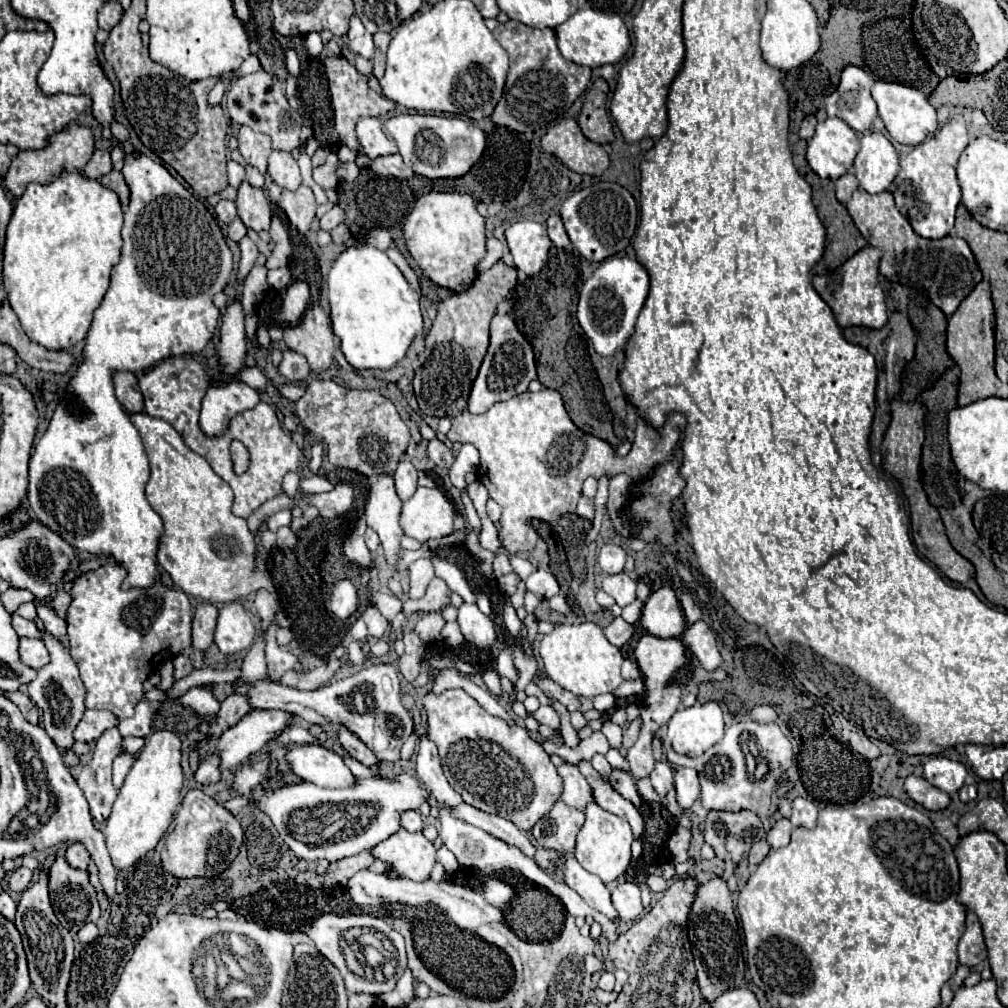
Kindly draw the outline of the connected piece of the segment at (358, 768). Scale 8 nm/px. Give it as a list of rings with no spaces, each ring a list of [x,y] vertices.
[[[345,758],[345,762],[347,762],[347,766],[351,768],[351,772],[357,776],[357,778],[381,778],[375,770],[369,770],[369,768],[365,768],[363,764],[359,764],[357,760],[353,760],[353,758]]]

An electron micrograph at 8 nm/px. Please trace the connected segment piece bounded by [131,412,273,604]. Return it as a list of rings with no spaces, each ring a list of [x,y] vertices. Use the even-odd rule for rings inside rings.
[[[141,412],[141,414],[131,414],[131,422],[141,434],[141,440],[151,464],[151,478],[147,482],[147,500],[151,508],[163,518],[163,524],[165,524],[165,534],[161,538],[157,558],[159,558],[161,568],[173,578],[175,586],[181,588],[189,596],[205,598],[213,604],[243,600],[251,592],[257,592],[259,588],[271,590],[273,588],[271,576],[255,572],[255,534],[251,534],[251,530],[247,528],[245,518],[237,518],[231,512],[231,506],[233,506],[231,486],[213,472],[213,468],[203,456],[189,450],[183,444],[183,438],[179,436],[179,432],[165,420],[159,420]]]

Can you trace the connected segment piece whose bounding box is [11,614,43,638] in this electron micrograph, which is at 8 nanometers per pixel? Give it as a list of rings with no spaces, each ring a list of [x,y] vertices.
[[[11,614],[11,622],[13,622],[13,628],[17,630],[19,636],[25,636],[25,638],[39,638],[43,632],[31,622],[31,620],[25,620],[17,614]]]

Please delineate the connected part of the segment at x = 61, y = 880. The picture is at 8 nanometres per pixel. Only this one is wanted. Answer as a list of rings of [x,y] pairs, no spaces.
[[[57,856],[49,870],[49,894],[57,920],[69,932],[99,920],[99,902],[89,874],[71,868],[63,856]]]

